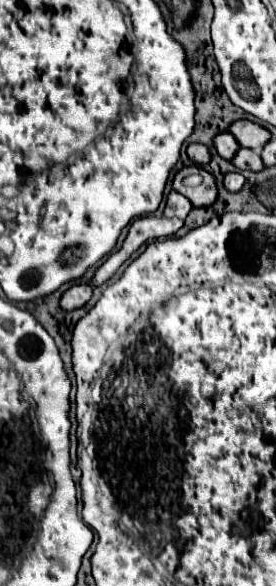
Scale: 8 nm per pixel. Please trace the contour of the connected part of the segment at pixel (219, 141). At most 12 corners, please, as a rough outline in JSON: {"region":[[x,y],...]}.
{"region":[[229,131],[215,135],[213,145],[223,159],[239,149]]}

